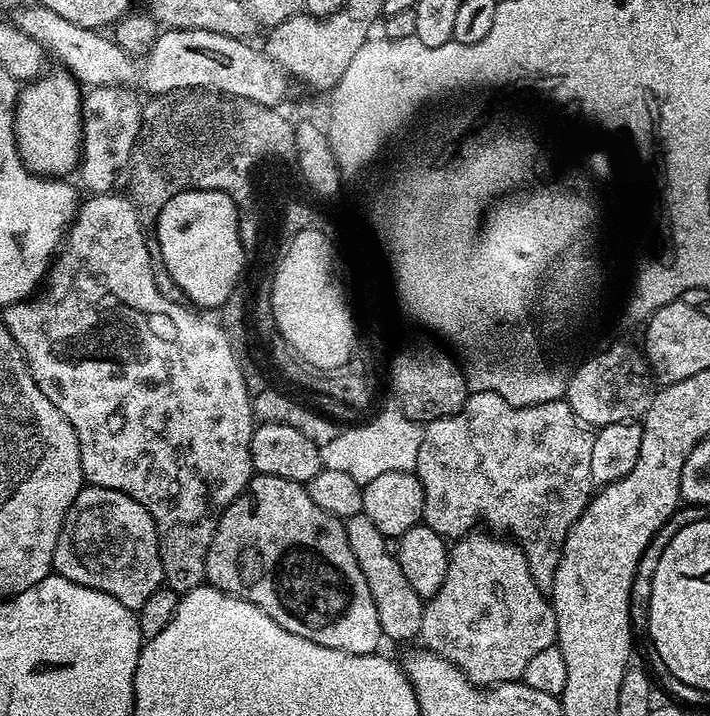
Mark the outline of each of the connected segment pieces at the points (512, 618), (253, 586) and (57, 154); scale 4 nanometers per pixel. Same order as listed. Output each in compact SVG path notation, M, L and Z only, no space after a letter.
M476 530L459 537L451 545L446 578L438 594L434 594L424 605L419 639L424 640L423 647L427 651L448 660L477 686L510 684L523 677L526 665L534 654L556 644L556 615L549 597L534 582L528 569L528 559L519 543L496 534L483 536L480 532L483 531Z
M253 475L248 485L244 487L243 492L240 493L240 497L232 504L229 504L226 511L220 515L220 521L216 524L216 533L210 542L210 550L206 554L204 579L211 587L258 606L263 612L270 614L270 618L274 618L274 622L278 622L278 626L290 630L290 634L310 638L310 642L318 642L318 646L342 650L346 654L371 656L379 649L376 647L379 646L380 640L382 641L378 610L374 607L374 598L370 598L370 586L366 586L366 578L362 578L362 570L358 570L358 561L354 559L354 550L350 550L350 542L346 542L344 526L345 521L339 520L336 516L326 514L319 506L314 506L305 485L290 482L286 478Z
M49 71L25 83L19 93L16 109L21 153L37 173L49 178L64 178L69 175L67 172L75 173L82 160L81 85L74 75L61 71Z

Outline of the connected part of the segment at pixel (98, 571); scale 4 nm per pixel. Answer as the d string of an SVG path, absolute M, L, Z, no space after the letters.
M85 487L82 504L85 504L85 508L75 513L76 521L74 516L67 525L66 535L56 548L55 575L65 576L70 578L70 582L78 582L94 590L102 590L118 598L118 602L127 608L138 610L146 606L146 600L166 584L166 560L152 516L134 498L121 492L110 492L107 488Z

